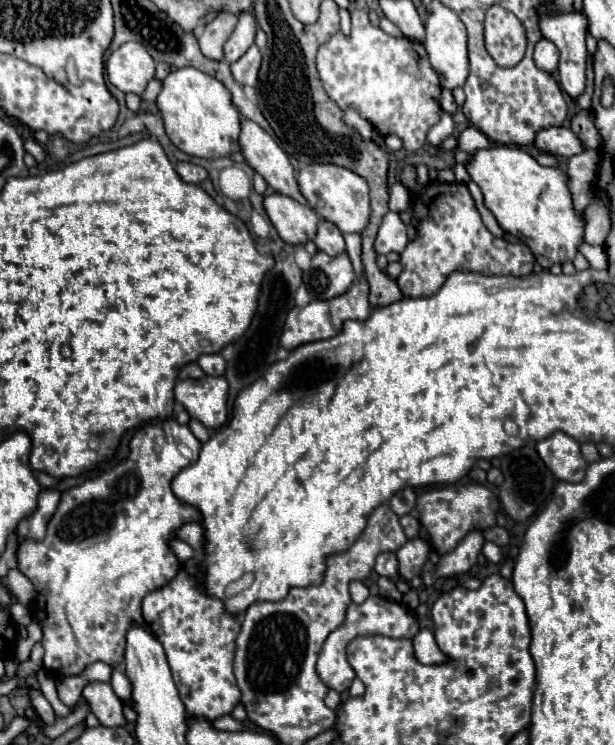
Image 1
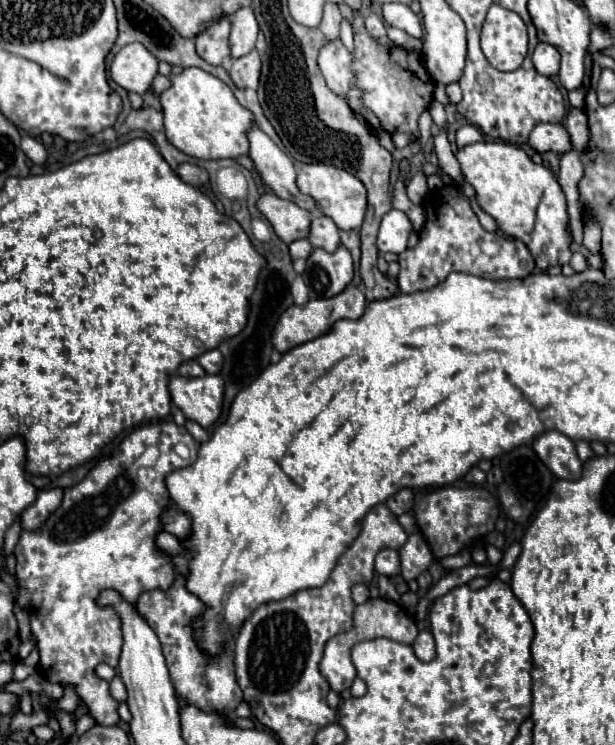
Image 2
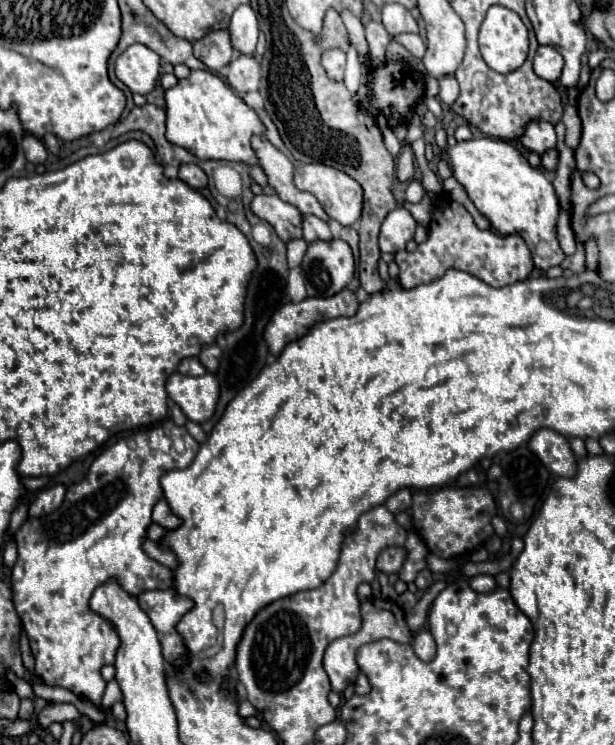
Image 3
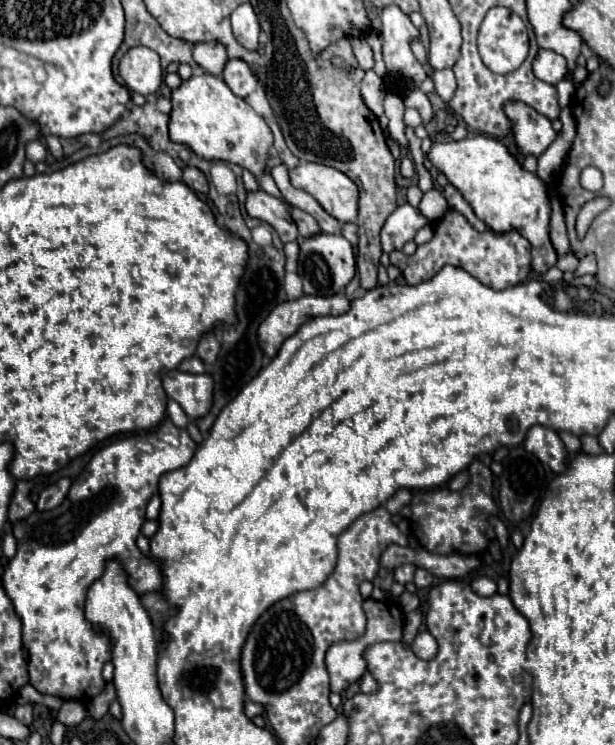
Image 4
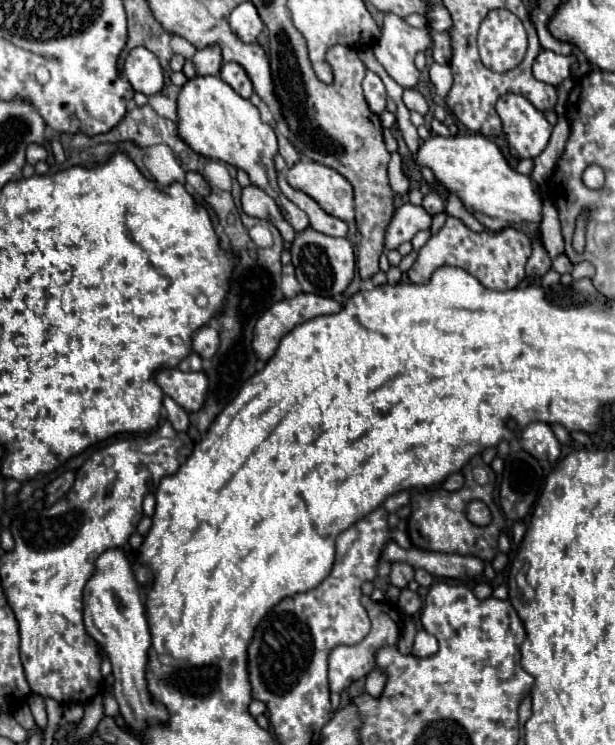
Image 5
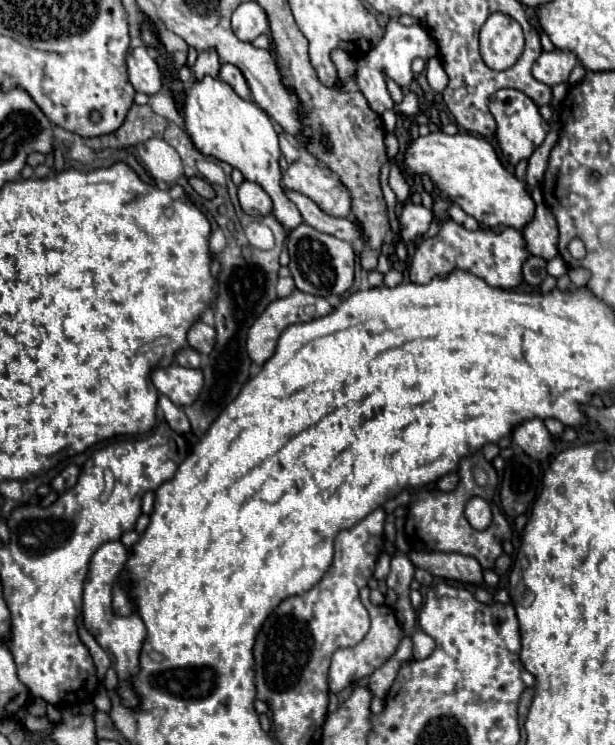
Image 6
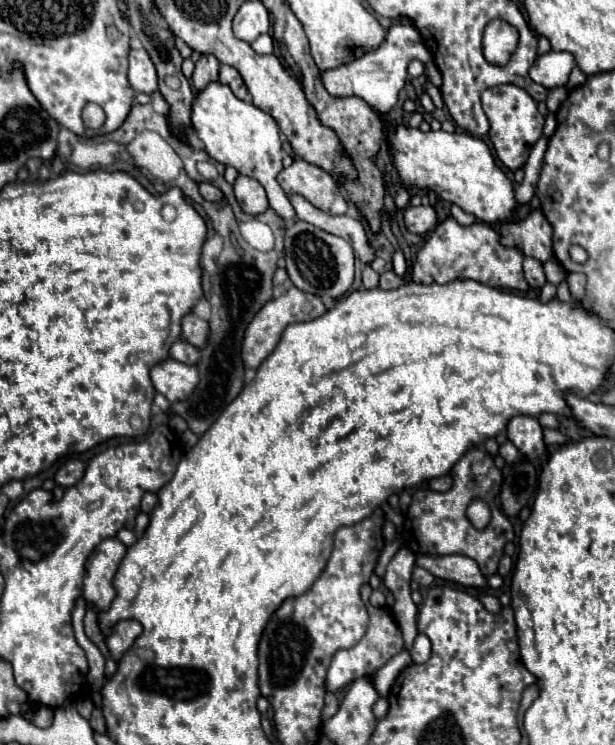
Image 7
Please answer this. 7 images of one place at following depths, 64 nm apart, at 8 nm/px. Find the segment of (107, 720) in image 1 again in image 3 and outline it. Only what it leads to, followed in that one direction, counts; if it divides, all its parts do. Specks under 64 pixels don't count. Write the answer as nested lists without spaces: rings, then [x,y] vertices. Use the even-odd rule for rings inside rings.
[[[166,420],[154,428],[136,432],[130,438],[122,438],[114,446],[106,448],[90,466],[82,482],[68,486],[66,498],[60,508],[42,516],[28,518],[20,530],[14,534],[18,544],[18,560],[10,574],[10,588],[14,596],[14,606],[22,618],[26,636],[30,640],[30,650],[34,654],[34,676],[46,686],[60,686],[74,692],[80,698],[100,704],[106,682],[100,668],[106,664],[106,652],[110,650],[110,664],[118,650],[118,634],[114,626],[94,614],[88,608],[88,600],[96,586],[104,584],[108,578],[116,578],[124,590],[132,596],[146,590],[166,590],[172,586],[170,568],[148,558],[142,550],[146,528],[150,526],[150,514],[156,500],[162,498],[160,476],[174,468],[186,468],[196,456],[200,444],[186,432],[178,428],[172,420]]]

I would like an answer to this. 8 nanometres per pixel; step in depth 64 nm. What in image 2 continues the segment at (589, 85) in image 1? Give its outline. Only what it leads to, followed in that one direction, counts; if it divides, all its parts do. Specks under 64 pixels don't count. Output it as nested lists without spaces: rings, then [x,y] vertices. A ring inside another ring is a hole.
[[[582,87],[578,90],[571,91],[568,93],[568,100],[571,106],[579,109],[583,109],[585,106],[586,94],[589,87]]]

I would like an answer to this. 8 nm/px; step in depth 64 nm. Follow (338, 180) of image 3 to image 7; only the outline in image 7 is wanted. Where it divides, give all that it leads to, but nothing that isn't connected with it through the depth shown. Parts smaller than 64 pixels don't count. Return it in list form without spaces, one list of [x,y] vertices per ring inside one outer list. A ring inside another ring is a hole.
[[[294,160],[292,166],[278,174],[278,184],[286,194],[300,194],[322,212],[346,214],[348,202],[344,190],[328,172],[314,164]]]

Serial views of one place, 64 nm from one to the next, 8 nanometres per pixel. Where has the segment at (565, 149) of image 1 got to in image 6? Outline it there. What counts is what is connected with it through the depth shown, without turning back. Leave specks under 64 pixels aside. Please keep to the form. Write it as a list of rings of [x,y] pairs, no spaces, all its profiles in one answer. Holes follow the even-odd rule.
[[[502,88],[502,90],[494,92],[494,96],[490,96],[490,100],[488,100],[488,108],[496,120],[496,140],[502,150],[502,156],[512,166],[516,166],[520,160],[528,160],[530,154],[534,152],[534,148],[538,144],[542,144],[544,136],[550,130],[546,120],[538,112],[538,106],[524,92],[520,92],[516,88]]]

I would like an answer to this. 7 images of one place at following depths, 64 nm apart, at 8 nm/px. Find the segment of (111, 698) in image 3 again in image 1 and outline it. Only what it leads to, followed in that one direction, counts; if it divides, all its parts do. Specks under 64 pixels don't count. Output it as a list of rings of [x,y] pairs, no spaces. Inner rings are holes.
[[[116,666],[116,668],[114,668],[114,674],[112,674],[110,684],[112,684],[112,688],[114,688],[114,694],[116,694],[122,702],[128,702],[128,698],[130,698],[130,682],[128,682],[128,678],[124,676],[122,666]]]

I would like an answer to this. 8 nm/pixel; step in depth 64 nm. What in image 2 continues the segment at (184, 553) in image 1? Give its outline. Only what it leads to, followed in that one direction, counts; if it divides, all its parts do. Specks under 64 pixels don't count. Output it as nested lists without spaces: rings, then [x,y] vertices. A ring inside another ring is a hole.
[[[164,530],[156,534],[156,544],[158,544],[162,550],[170,552],[170,554],[180,554],[180,552],[184,552],[184,548],[182,548],[180,542],[178,542],[178,538],[172,536],[172,534],[168,534],[168,532],[164,532]]]

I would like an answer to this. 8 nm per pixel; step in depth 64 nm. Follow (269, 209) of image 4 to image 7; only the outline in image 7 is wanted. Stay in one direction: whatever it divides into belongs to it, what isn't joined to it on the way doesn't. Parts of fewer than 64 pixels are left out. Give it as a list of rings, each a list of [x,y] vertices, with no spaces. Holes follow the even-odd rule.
[[[240,174],[234,182],[234,196],[246,214],[262,214],[268,208],[268,198],[260,182]]]

